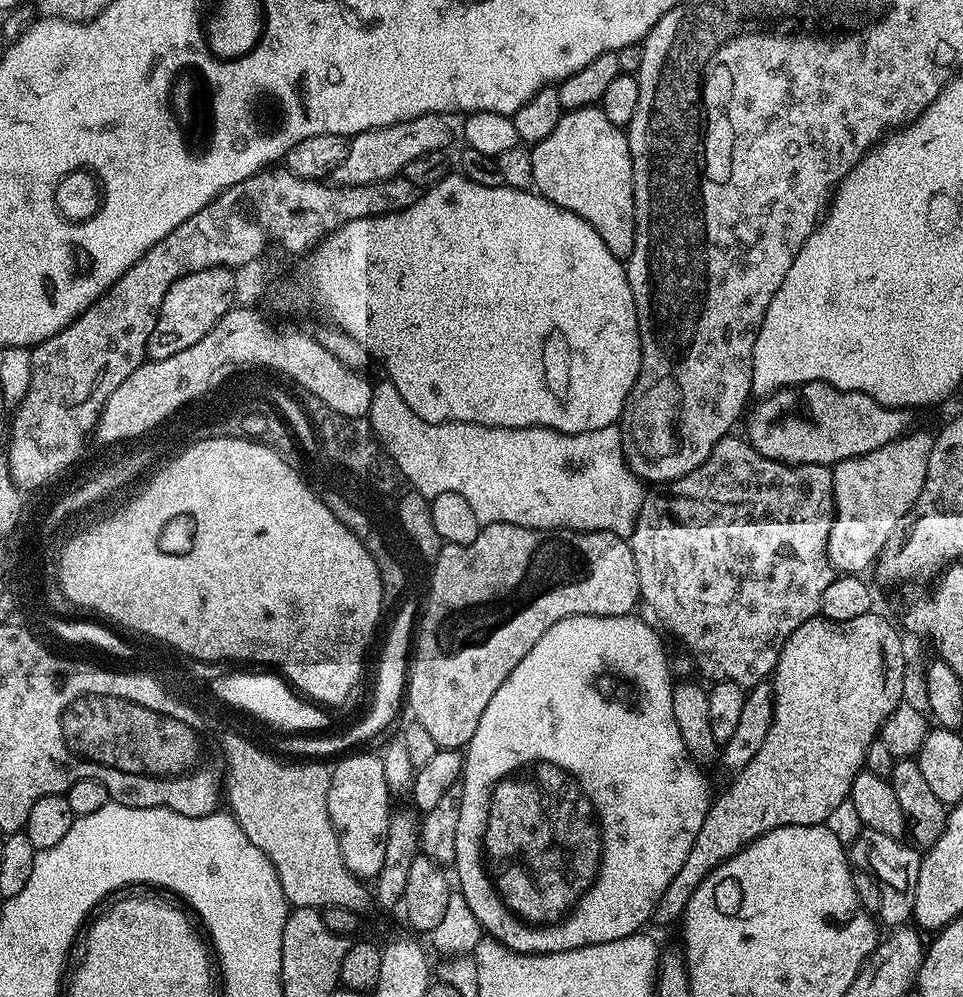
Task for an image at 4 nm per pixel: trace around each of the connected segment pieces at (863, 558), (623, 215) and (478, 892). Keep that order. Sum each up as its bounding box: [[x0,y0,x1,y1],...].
[[828,432,933,574],[531,106,636,262],[454,614,714,952]]

